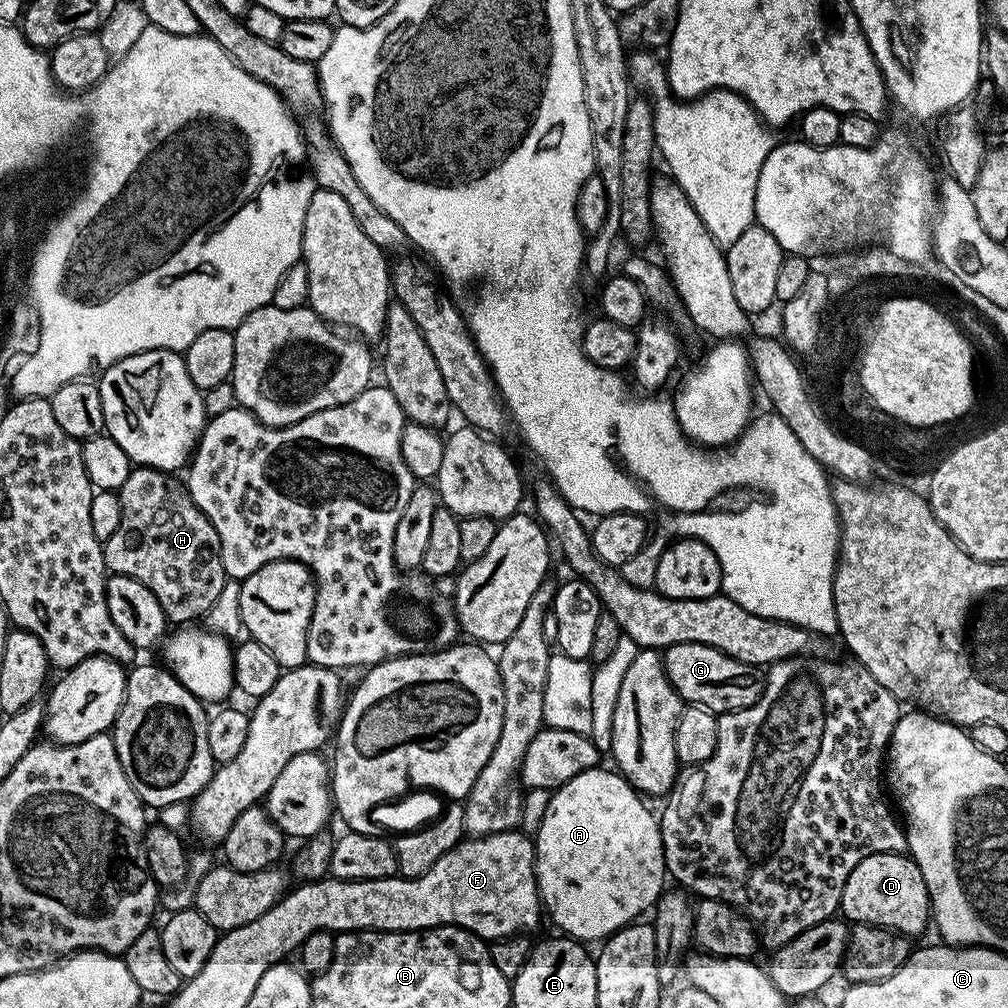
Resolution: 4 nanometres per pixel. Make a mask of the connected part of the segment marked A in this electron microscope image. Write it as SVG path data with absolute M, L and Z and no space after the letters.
M597 766L586 770L582 774L578 774L574 778L570 778L570 782L566 782L562 787L555 789L550 798L550 806L546 806L546 814L542 814L542 822L538 826L538 830L534 833L534 847L536 849L536 885L540 891L540 903L552 915L552 920L561 928L565 937L578 940L581 942L589 942L588 940L603 941L605 938L617 932L625 924L631 924L644 911L651 909L656 901L660 898L661 889L659 887L652 888L649 892L639 892L638 889L628 889L624 884L660 884L666 880L666 872L664 867L664 854L661 851L662 845L660 839L660 826L657 817L652 816L652 812L647 808L645 797L637 792L619 771L611 770L607 772L604 766Z

